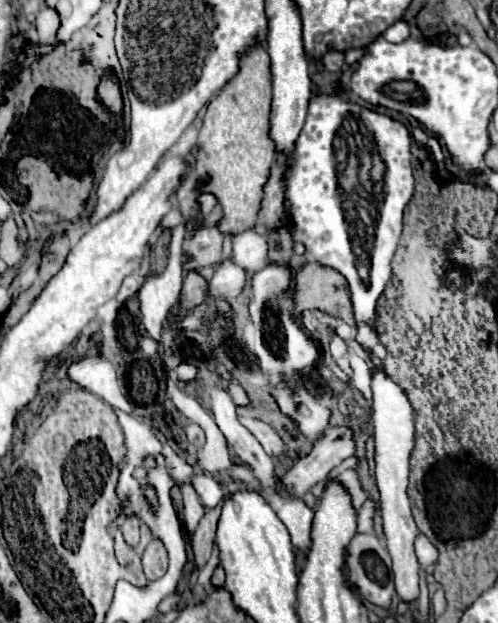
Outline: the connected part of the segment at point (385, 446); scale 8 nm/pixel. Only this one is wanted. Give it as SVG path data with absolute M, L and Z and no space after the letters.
M382 368L372 370L372 394L374 394L374 436L376 436L376 482L380 490L380 510L384 520L384 536L386 548L392 556L392 570L394 570L394 584L396 594L402 602L416 602L420 588L420 566L414 552L414 536L416 536L416 522L412 518L410 500L406 494L408 488L408 460L414 446L414 418L412 406L392 382Z

